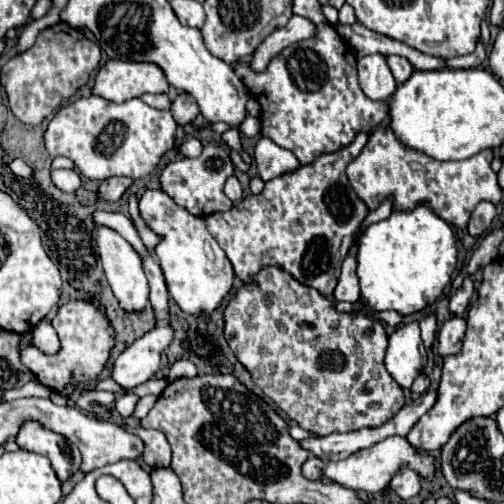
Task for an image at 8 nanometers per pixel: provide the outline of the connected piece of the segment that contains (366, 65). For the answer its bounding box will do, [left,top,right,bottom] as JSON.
[358,56,396,100]

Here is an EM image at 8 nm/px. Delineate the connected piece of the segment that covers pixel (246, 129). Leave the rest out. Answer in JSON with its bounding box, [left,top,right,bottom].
[240,116,260,138]

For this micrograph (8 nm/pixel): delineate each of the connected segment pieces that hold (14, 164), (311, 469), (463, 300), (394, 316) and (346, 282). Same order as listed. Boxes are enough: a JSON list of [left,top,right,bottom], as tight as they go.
[[8,158,34,180],[302,456,324,480],[450,276,474,316],[372,310,402,328],[334,246,360,302]]

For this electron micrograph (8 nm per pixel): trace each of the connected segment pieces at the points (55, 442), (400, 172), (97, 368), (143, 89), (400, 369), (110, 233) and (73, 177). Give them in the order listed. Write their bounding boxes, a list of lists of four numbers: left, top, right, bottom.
[[16,422,80,482],[346,126,502,228],[22,296,116,394],[92,60,168,102],[386,322,426,388],[98,226,148,312],[52,170,80,192]]

